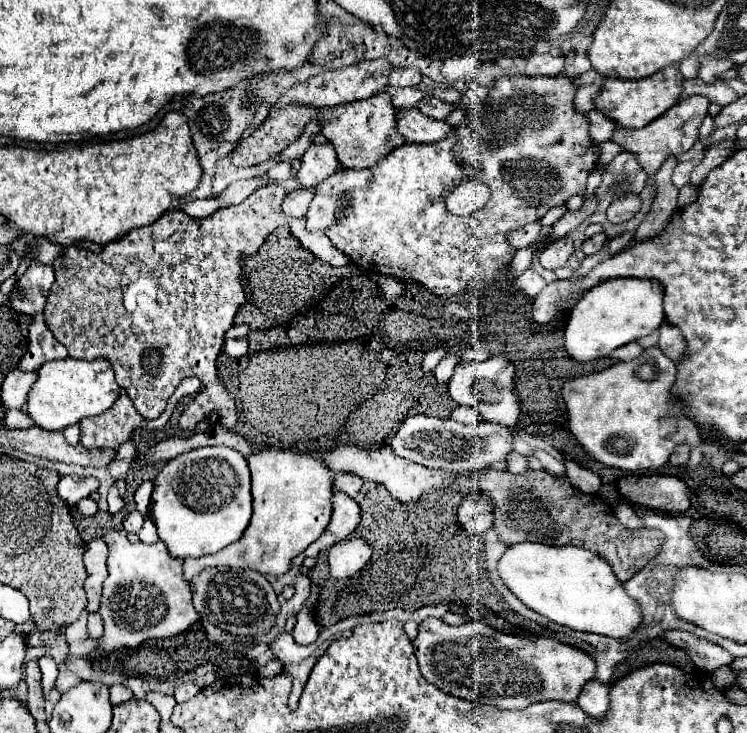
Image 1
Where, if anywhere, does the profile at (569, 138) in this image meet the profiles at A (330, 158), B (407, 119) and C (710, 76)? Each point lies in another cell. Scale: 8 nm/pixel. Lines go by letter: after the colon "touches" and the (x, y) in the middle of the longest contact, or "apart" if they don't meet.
A: touches (325, 178)
B: touches (436, 141)
C: apart

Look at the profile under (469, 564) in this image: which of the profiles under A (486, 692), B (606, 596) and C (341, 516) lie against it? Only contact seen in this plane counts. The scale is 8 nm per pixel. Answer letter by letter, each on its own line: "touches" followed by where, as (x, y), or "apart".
A: touches (517, 635)
B: touches (536, 611)
C: touches (360, 512)

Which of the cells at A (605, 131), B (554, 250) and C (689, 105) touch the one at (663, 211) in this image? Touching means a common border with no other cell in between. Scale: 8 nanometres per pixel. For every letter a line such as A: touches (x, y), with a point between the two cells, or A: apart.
A: apart
B: apart
C: touches (661, 164)

